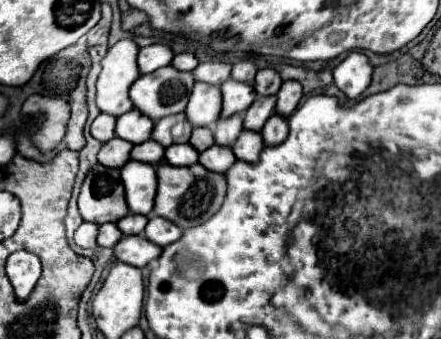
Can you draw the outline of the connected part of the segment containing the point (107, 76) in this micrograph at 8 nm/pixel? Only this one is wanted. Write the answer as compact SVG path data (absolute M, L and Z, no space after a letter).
M132 38L116 42L102 60L102 72L96 82L96 104L100 112L122 116L132 108L128 90L140 76L138 70L138 44Z

